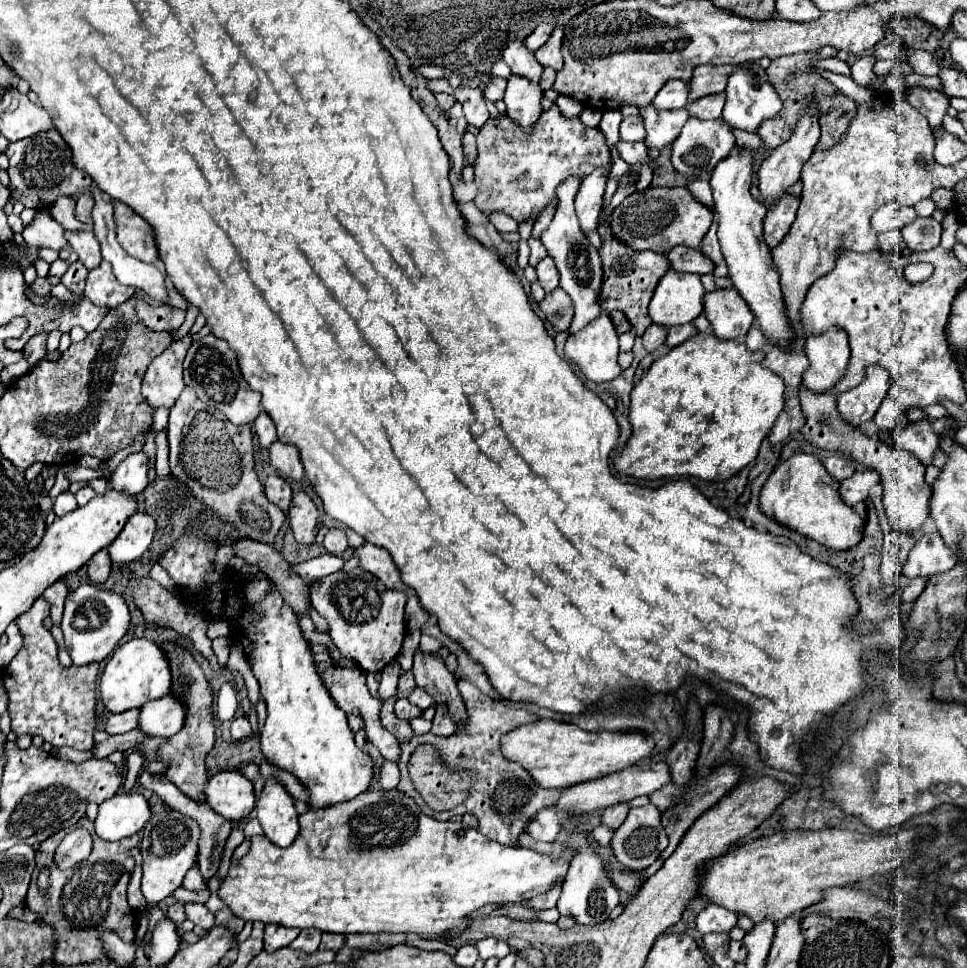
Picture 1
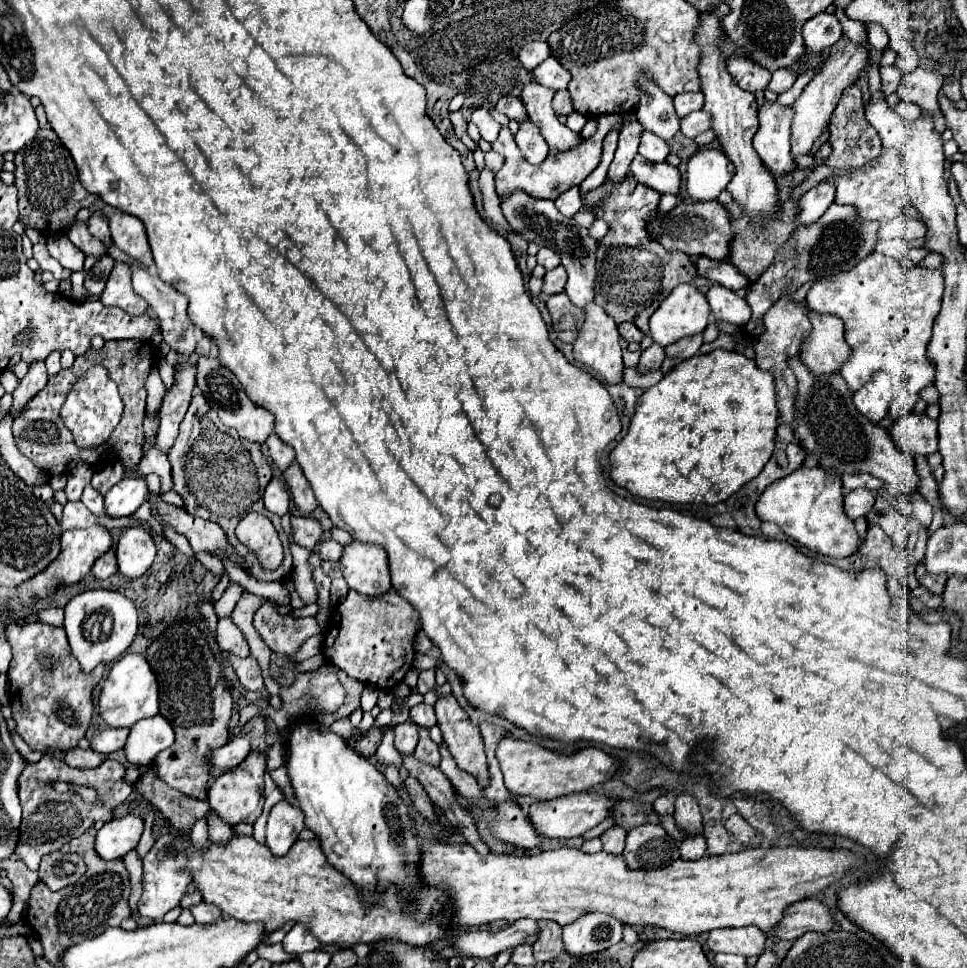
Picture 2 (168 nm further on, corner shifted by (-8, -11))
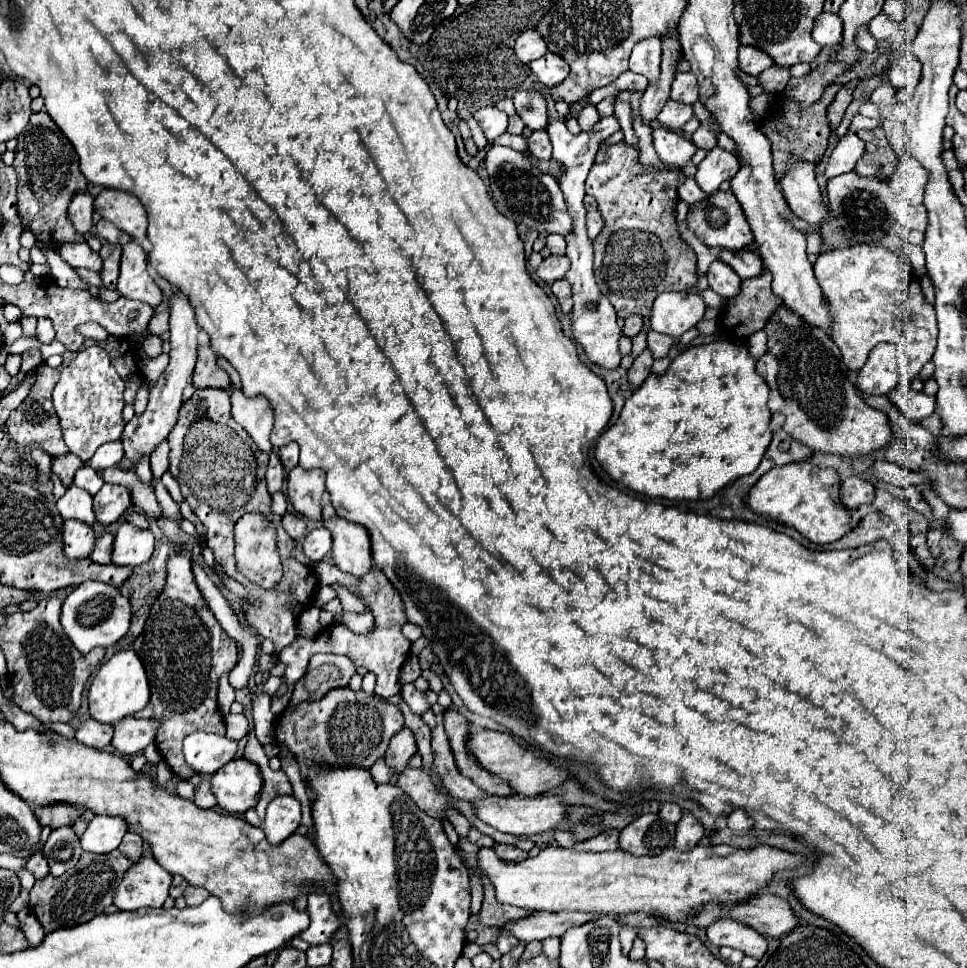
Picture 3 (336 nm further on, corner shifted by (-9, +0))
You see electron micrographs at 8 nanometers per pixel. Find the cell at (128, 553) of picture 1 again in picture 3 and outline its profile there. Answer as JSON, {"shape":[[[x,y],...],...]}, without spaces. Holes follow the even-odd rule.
{"shape":[[[122,523],[116,531],[112,563],[138,567],[154,553],[154,535],[150,529],[140,529],[132,523]]]}

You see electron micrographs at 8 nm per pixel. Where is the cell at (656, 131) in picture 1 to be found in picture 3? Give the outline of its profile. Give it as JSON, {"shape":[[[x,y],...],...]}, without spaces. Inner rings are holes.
{"shape":[[[656,37],[638,41],[630,55],[630,71],[644,75],[648,83],[658,83],[660,59],[662,59],[662,43]]]}

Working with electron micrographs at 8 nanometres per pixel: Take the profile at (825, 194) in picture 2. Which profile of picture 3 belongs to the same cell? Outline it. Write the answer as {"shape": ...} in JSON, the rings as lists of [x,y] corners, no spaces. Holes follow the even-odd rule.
{"shape":[[[856,133],[852,135],[844,135],[840,139],[840,143],[836,145],[836,149],[830,155],[830,161],[826,165],[824,177],[832,179],[836,175],[848,173],[854,169],[856,161],[860,159],[860,155],[864,155],[864,141],[856,137]]]}

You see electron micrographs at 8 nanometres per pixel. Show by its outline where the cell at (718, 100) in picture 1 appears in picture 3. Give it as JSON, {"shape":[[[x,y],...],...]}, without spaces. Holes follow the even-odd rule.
{"shape":[[[668,99],[664,109],[662,109],[662,113],[658,115],[658,121],[668,129],[678,131],[688,123],[688,119],[692,119],[692,115],[694,115],[692,105],[684,105],[684,103]]]}

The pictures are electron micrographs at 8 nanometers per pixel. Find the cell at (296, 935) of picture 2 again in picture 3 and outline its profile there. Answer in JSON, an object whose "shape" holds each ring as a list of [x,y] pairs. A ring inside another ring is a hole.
{"shape":[[[310,895],[308,915],[310,915],[310,925],[304,931],[300,931],[298,937],[310,945],[328,943],[332,933],[340,927],[338,917],[334,917],[334,905],[330,905],[330,897]]]}

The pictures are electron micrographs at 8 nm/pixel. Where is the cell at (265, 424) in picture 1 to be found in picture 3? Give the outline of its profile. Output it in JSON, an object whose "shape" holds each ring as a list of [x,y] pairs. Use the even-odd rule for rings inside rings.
{"shape":[[[294,441],[284,445],[284,447],[280,447],[278,455],[280,455],[282,465],[286,467],[286,471],[290,471],[294,465],[298,465],[298,445]]]}

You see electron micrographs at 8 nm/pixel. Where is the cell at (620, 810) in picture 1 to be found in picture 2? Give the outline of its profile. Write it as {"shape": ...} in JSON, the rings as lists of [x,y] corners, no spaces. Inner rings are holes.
{"shape":[[[609,828],[601,834],[601,840],[603,840],[603,850],[609,852],[609,854],[621,854],[623,848],[625,848],[625,836],[627,832],[623,828]]]}

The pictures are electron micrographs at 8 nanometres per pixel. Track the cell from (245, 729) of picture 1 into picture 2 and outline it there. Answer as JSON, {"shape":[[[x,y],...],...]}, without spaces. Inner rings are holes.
{"shape":[[[233,736],[225,746],[215,748],[205,758],[207,758],[211,768],[231,770],[231,768],[239,766],[247,758],[249,750],[251,750],[251,746],[249,746],[249,738],[247,736]]]}

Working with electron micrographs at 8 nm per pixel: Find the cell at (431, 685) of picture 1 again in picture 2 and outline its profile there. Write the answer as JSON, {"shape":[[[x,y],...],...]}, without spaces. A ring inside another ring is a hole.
{"shape":[[[441,696],[435,704],[435,714],[437,726],[441,728],[443,740],[457,766],[475,776],[481,790],[485,790],[485,784],[489,784],[489,766],[479,728],[469,722],[453,696]]]}

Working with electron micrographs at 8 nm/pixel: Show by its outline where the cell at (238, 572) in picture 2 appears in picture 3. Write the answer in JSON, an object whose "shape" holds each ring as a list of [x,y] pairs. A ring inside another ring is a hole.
{"shape":[[[70,485],[64,497],[58,499],[58,511],[62,519],[80,519],[88,525],[96,523],[94,511],[92,511],[92,495],[84,489],[78,489],[76,485]]]}

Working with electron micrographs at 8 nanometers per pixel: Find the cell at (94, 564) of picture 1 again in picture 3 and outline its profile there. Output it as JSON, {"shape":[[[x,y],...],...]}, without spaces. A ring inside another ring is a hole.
{"shape":[[[112,533],[100,535],[94,551],[90,553],[90,559],[92,559],[94,563],[100,563],[100,565],[112,563],[112,545],[114,545],[114,535],[112,535]]]}

